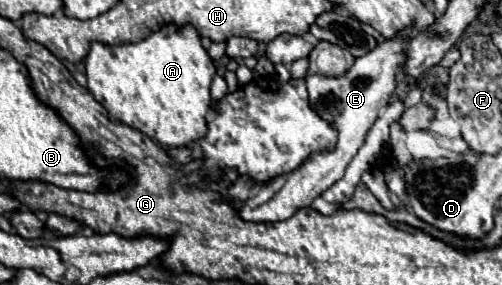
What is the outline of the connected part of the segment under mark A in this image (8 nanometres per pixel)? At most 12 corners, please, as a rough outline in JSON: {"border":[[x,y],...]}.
{"border":[[190,25],[92,43],[88,89],[166,147],[208,133],[216,69]]}

